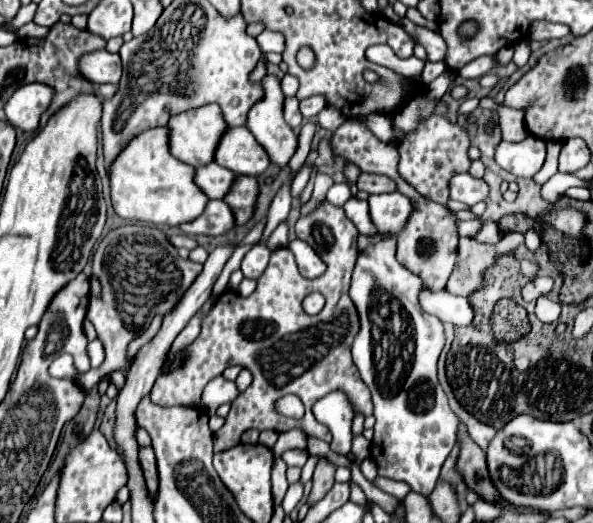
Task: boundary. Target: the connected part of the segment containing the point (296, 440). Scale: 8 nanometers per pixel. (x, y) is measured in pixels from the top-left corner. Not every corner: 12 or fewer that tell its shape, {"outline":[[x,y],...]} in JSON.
{"outline":[[302,431],[282,433],[272,447],[276,457],[288,449],[306,449]]}

